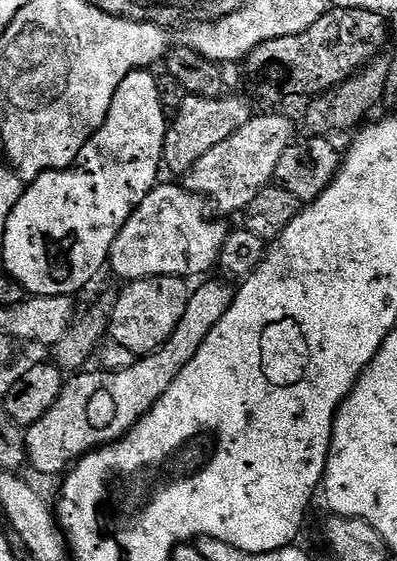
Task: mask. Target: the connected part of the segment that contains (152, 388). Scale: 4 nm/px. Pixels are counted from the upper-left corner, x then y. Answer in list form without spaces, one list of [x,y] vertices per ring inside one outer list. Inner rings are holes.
[[[205,281],[201,282],[203,285],[199,289],[191,292],[184,319],[180,319],[174,334],[158,348],[157,353],[139,356],[134,365],[124,370],[82,371],[63,384],[60,399],[52,405],[52,411],[25,430],[26,456],[31,470],[65,474],[85,453],[125,437],[161,399],[164,391],[172,387],[176,375],[180,375],[180,371],[192,363],[212,327],[224,319],[228,307],[234,302],[233,288],[229,289],[222,281]]]

